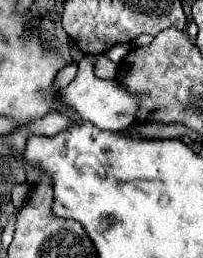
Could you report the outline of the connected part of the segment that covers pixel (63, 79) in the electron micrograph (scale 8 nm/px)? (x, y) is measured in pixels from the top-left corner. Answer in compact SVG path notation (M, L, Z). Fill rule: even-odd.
M73 63L73 65L67 65L67 67L63 67L63 69L57 73L55 81L53 81L53 91L59 91L61 87L69 85L69 83L73 81L75 73L77 73L77 65L75 65L75 63Z

